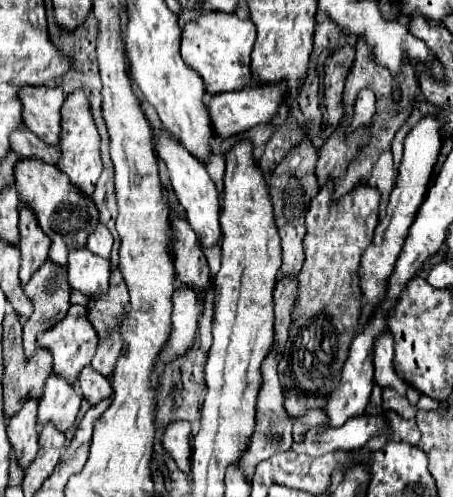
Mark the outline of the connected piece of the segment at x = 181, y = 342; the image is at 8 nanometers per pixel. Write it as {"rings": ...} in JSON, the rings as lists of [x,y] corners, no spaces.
{"rings":[[[186,285],[174,291],[174,309],[172,309],[172,333],[160,355],[160,363],[168,363],[176,355],[186,353],[192,347],[194,333],[198,329],[198,319],[202,315],[202,301],[208,291],[194,293]]]}

